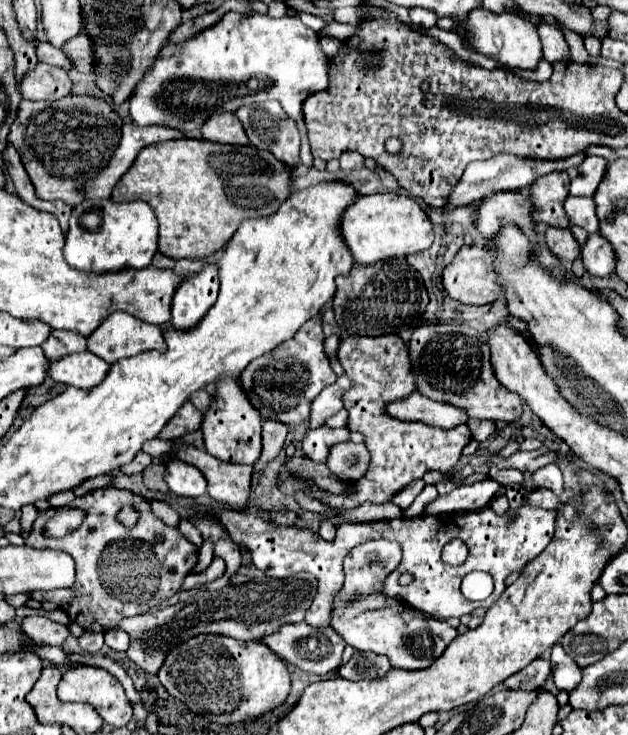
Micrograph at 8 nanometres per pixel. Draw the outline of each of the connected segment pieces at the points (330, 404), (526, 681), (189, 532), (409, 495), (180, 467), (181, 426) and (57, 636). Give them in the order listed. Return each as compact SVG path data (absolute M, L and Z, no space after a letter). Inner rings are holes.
M340 376L332 386L324 388L324 392L320 392L320 396L316 396L316 400L312 402L312 412L310 412L310 420L308 420L310 430L324 426L326 420L342 408L342 394L348 388L350 388L348 376Z
M536 658L532 660L532 664L528 664L524 670L516 672L516 676L510 676L508 680L504 680L504 684L510 690L538 690L544 686L544 682L552 678L552 666L550 660L544 658Z
M180 518L180 524L178 524L178 530L192 542L192 544L196 544L196 546L200 546L202 544L202 534L198 532L198 528L190 522L190 520L186 520L186 518Z
M414 480L414 482L410 482L402 492L398 492L398 494L392 498L392 502L394 502L396 506L400 506L402 510L406 510L406 508L410 508L410 504L414 502L414 498L424 490L424 486L426 486L424 480Z
M176 458L166 464L164 482L178 496L198 498L198 496L206 494L204 474L200 470L192 468L192 464L184 464L182 460L176 460Z
M186 402L176 412L176 416L160 430L160 438L164 438L164 440L182 438L188 432L198 430L200 428L200 422L202 422L202 412L198 412L190 402Z
M28 616L22 622L22 632L30 638L36 640L38 644L48 644L48 646L62 646L64 640L70 636L68 626L54 622L44 616Z

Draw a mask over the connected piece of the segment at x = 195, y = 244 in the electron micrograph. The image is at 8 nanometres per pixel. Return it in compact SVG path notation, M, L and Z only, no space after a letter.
M180 138L146 146L138 154L132 168L116 184L112 200L126 202L138 198L148 202L160 222L160 252L174 260L198 260L220 252L242 220L272 216L280 208L280 204L284 204L284 200L290 196L290 178L292 168L288 168L288 164L276 160L270 152L260 150L256 146L214 144L200 138Z

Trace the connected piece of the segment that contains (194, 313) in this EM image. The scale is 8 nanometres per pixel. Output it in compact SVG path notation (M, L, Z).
M208 264L202 272L186 278L172 298L172 326L188 330L196 326L202 316L212 308L218 296L218 266Z

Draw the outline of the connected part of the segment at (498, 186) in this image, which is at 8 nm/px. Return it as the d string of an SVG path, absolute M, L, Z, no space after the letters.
M579 152L569 158L560 160L560 162L548 162L548 160L540 160L540 162L532 160L532 162L530 162L530 160L516 158L516 156L496 156L496 158L486 160L486 162L472 162L472 164L466 168L466 172L464 172L462 180L458 182L458 186L452 190L452 194L450 194L452 200L448 200L448 204L446 204L444 208L452 210L452 208L456 208L456 206L466 206L466 204L470 204L470 202L474 202L474 200L488 198L488 196L492 196L492 194L496 194L496 192L506 192L506 190L524 188L524 186L532 184L536 178L540 178L540 176L552 172L552 170L568 170L568 168L578 167L585 157L584 152Z

